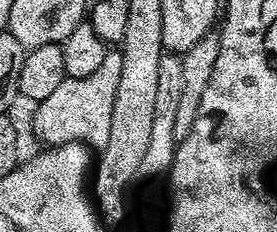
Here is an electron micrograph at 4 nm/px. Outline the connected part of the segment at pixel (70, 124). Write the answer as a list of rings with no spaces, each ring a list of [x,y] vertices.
[[[120,49],[106,51],[102,65],[91,76],[81,78],[65,77],[62,84],[54,89],[47,99],[34,107],[33,132],[45,146],[62,146],[67,143],[82,142],[103,150],[110,142],[111,117],[119,79],[123,72],[123,58]]]

